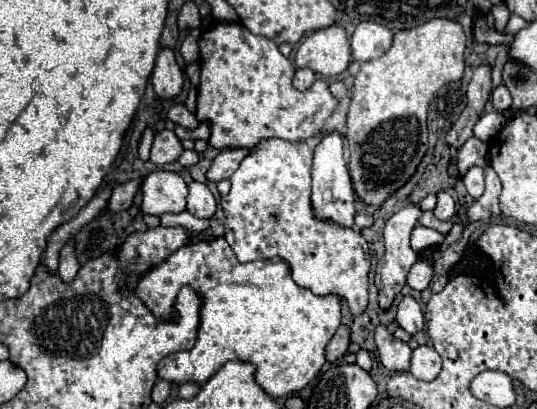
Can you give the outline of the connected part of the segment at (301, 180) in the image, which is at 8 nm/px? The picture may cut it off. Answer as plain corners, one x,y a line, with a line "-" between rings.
265,139
255,145
253,153
245,157
239,165
239,171
231,175
231,191
221,197
221,207
225,213
225,239
235,251
241,263
281,257
289,263
293,271
293,281
299,287
313,291
315,295
335,293
347,299
353,315
359,315
367,309
367,277
371,269
369,245
361,233
347,227
333,227
333,223
321,223
311,215
311,165
313,151
309,143
289,143
283,139

